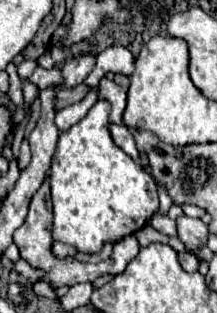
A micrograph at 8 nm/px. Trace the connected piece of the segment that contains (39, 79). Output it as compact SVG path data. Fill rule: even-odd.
M35 68L35 72L31 74L29 78L37 88L49 88L49 86L59 86L63 82L61 78L61 70L59 68L51 68L51 70L45 70L45 68Z

